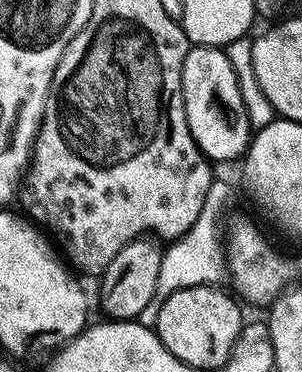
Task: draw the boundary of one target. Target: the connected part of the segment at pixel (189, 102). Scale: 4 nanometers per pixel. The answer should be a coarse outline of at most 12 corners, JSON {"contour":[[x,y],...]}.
{"contour":[[220,47],[189,48],[186,119],[213,163],[247,154],[254,130]]}

